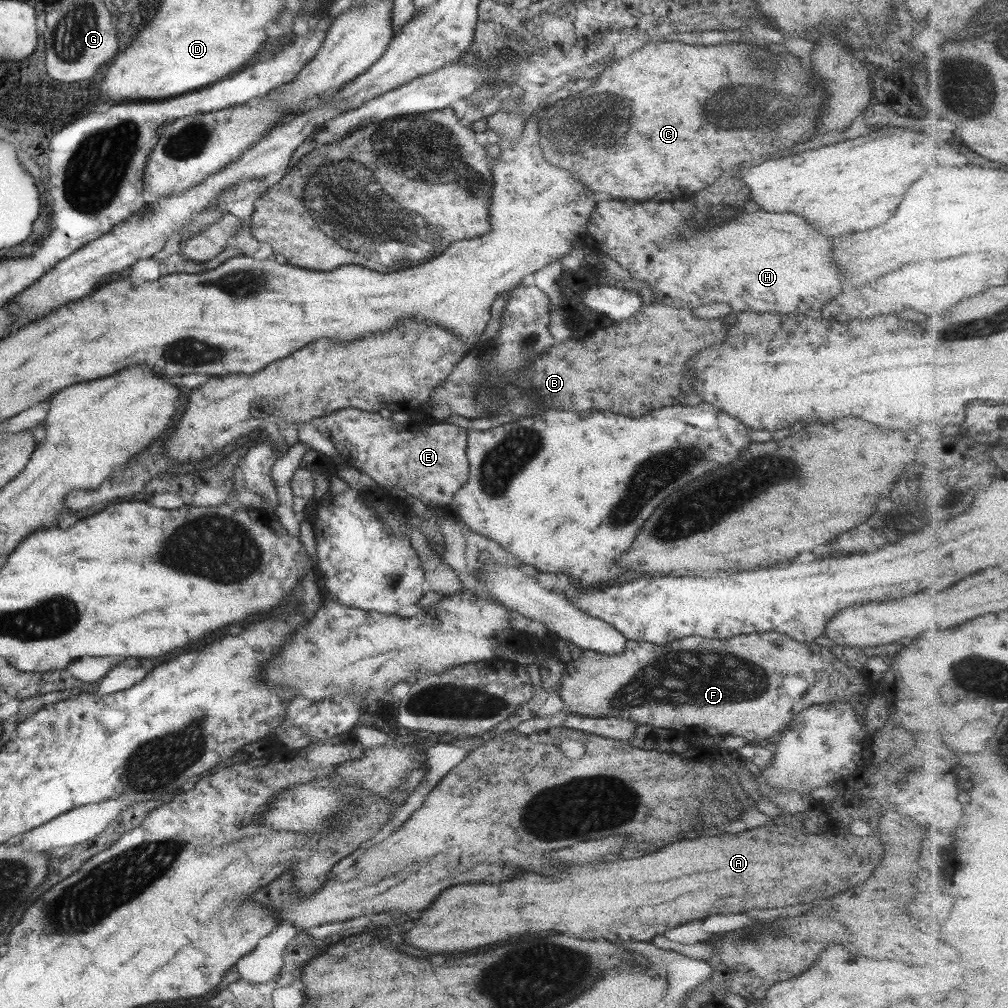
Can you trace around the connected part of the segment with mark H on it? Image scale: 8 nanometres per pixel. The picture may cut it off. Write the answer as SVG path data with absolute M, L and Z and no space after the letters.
M603 200L595 206L589 222L587 222L586 240L592 250L602 255L608 264L612 267L617 263L623 270L627 270L631 280L639 280L645 286L649 286L653 290L654 300L658 300L665 306L673 306L673 308L697 308L709 302L723 302L727 304L733 312L745 312L753 310L753 312L779 312L779 314L787 314L787 312L807 312L807 310L821 310L825 304L829 304L829 300L833 300L839 292L841 292L841 276L839 270L835 268L835 264L831 264L829 258L829 248L827 248L827 238L819 236L809 224L803 222L803 218L793 216L793 214L769 214L769 212L749 212L749 214L741 214L731 218L725 224L717 224L711 226L709 232L701 230L701 228L691 228L687 218L695 212L693 204L689 202L633 202L633 200Z

